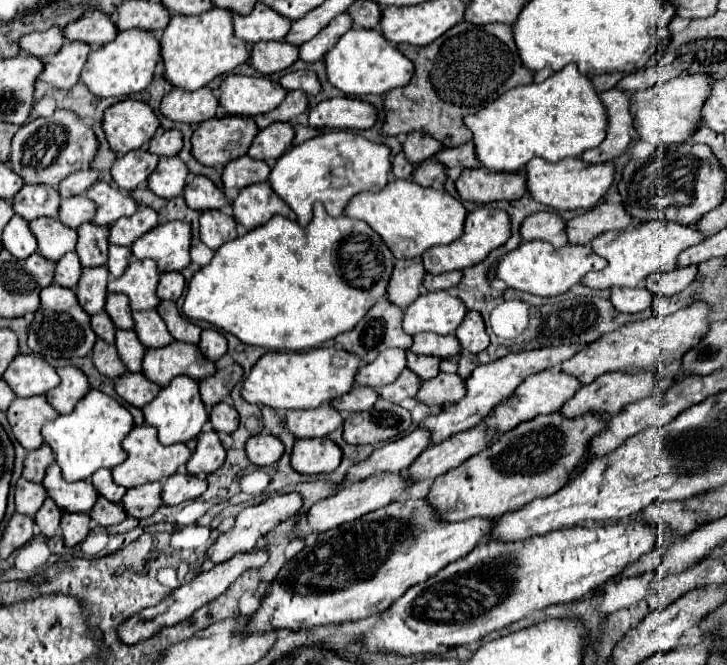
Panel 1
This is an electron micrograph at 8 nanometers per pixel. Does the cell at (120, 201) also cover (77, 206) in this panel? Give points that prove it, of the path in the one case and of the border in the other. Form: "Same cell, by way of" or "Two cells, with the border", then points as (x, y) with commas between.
Two cells, with the border (86, 194), (89, 198), (91, 198), (91, 200), (94, 200), (94, 205), (96, 205), (96, 214), (94, 215), (93, 221)

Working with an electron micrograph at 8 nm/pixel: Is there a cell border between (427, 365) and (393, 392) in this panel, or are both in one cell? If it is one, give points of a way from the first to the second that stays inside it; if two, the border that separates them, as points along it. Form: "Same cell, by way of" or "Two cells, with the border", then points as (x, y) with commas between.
Two cells, with the border (406, 367), (410, 368), (414, 372), (414, 375), (417, 375), (418, 379), (421, 379), (422, 381)

